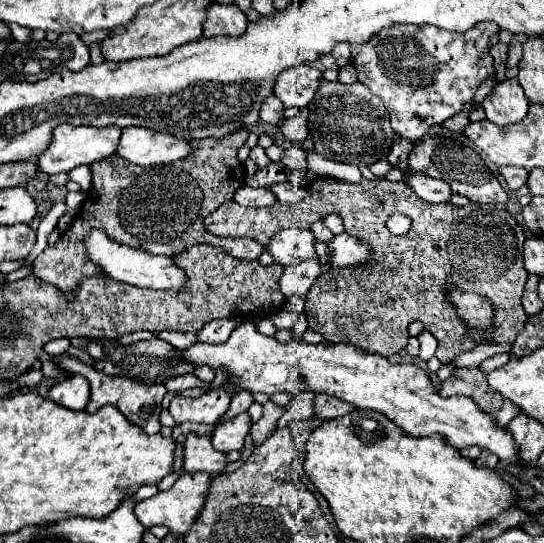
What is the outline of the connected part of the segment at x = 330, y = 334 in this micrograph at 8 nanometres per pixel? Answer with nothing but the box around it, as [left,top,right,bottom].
[204,177,528,363]

